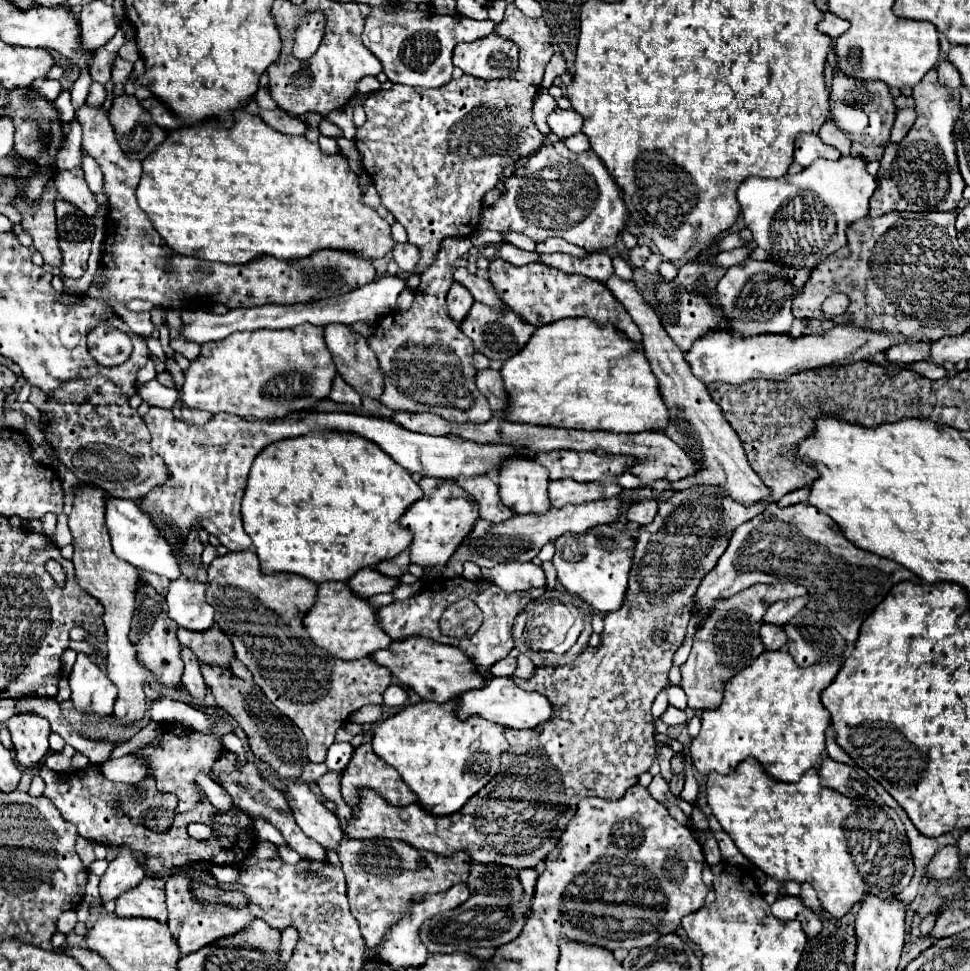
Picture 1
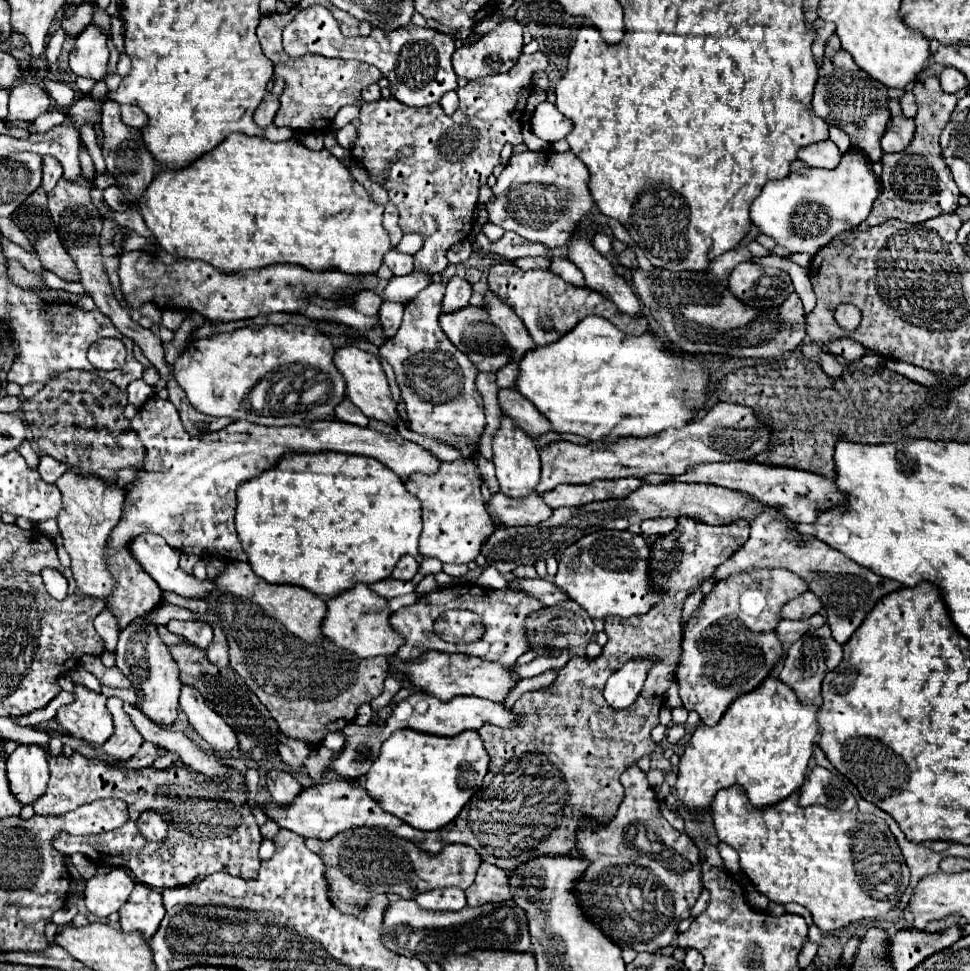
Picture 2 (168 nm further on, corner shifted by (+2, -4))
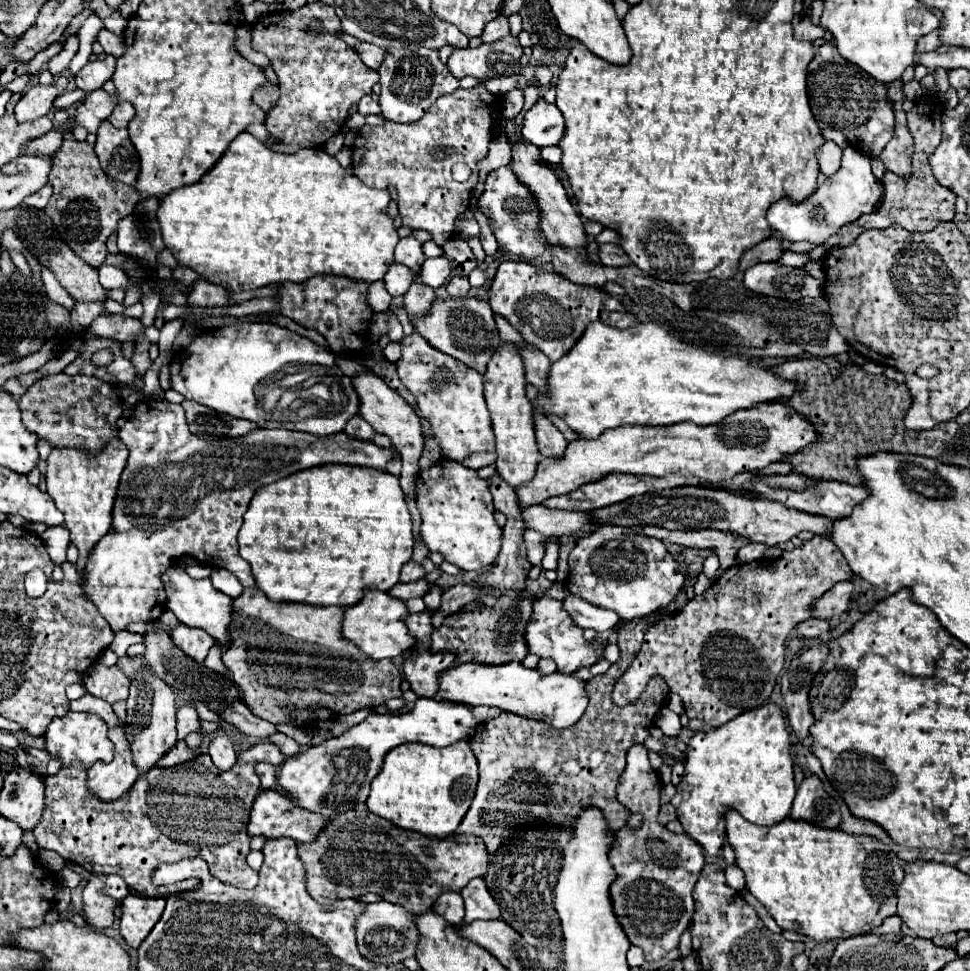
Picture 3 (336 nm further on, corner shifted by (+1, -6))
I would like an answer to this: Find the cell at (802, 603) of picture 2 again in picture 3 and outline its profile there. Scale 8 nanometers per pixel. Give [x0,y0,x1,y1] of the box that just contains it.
[811,582,853,620]

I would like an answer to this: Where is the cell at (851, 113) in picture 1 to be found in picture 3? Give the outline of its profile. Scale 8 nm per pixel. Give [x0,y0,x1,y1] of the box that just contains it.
[807,40,893,158]

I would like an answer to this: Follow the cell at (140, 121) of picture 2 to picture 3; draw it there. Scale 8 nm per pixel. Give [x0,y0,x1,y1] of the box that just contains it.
[109,102,135,128]

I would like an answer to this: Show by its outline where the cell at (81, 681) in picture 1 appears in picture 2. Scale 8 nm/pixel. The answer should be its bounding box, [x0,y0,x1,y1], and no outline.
[56,688,112,748]

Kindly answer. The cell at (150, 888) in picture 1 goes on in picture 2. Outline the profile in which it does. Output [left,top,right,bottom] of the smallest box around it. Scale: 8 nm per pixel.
[120,884,164,940]

